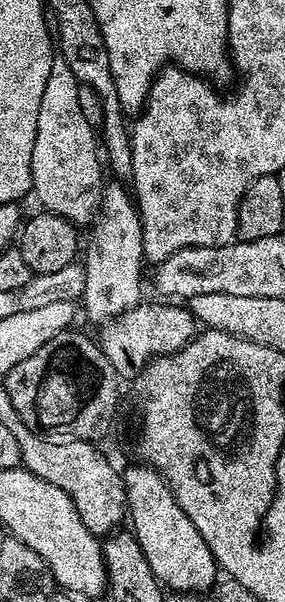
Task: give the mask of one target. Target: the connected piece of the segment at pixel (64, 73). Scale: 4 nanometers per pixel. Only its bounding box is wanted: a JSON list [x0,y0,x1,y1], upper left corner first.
[31,53,104,226]

